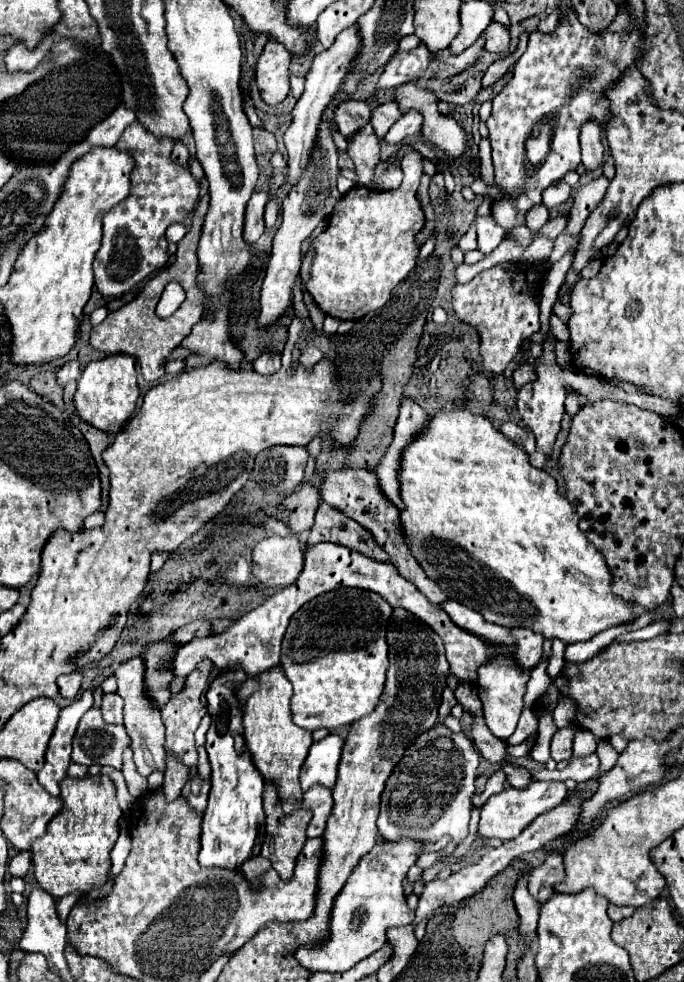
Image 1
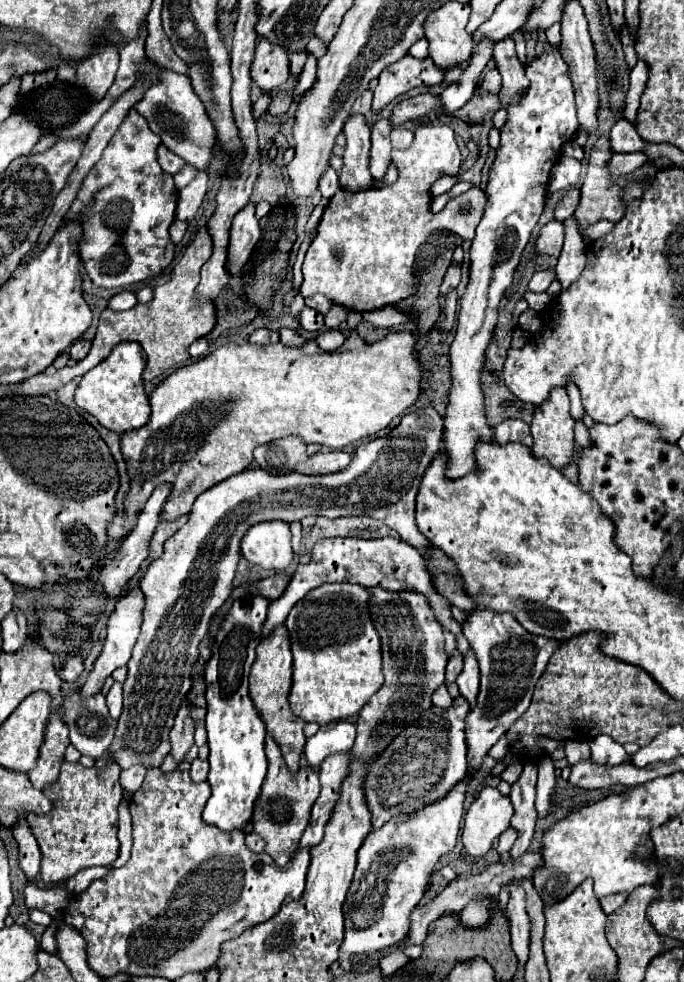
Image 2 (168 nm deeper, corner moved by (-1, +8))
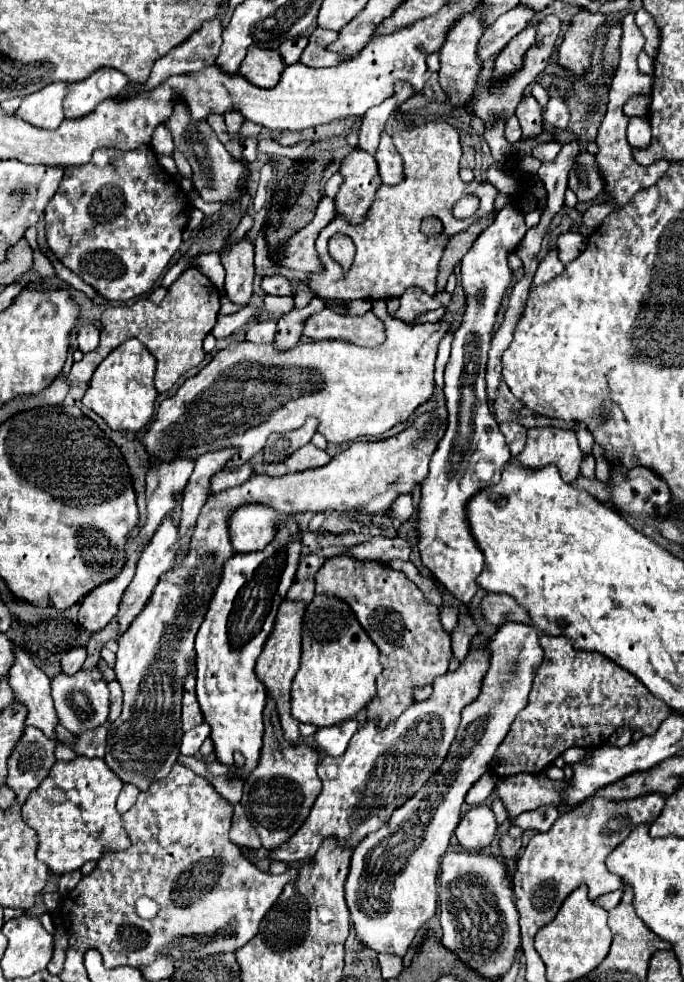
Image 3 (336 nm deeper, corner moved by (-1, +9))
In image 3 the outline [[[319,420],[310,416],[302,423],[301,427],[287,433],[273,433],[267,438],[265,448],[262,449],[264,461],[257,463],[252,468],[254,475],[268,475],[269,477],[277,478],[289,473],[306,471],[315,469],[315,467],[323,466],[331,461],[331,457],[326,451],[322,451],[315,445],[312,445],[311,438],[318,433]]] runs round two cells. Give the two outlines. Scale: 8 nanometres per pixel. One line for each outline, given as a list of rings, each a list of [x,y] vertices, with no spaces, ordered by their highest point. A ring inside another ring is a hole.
[[[310,416],[301,427],[287,433],[273,433],[267,438],[265,448],[262,449],[264,461],[280,462],[287,459],[294,451],[311,442],[311,438],[318,433],[319,420]]]
[[[307,443],[298,451],[294,451],[287,459],[280,462],[263,461],[257,463],[252,468],[254,475],[268,475],[269,477],[277,478],[289,473],[306,471],[315,469],[315,467],[326,465],[331,461],[331,457],[326,451],[322,451],[311,443]]]

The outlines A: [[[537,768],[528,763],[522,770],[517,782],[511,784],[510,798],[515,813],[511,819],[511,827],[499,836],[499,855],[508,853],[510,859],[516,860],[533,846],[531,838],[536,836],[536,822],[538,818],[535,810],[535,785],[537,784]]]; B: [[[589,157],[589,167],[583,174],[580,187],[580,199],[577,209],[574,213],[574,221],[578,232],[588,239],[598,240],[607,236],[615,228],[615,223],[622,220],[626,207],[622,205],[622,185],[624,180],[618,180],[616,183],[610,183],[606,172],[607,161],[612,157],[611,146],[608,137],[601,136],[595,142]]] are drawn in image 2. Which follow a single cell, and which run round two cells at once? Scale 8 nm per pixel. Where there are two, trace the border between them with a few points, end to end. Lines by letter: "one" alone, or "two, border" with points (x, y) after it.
A: two, border (511, 827), (516, 831), (517, 836), (508, 853)
B: two, border (615, 222), (612, 220), (600, 220), (582, 232)

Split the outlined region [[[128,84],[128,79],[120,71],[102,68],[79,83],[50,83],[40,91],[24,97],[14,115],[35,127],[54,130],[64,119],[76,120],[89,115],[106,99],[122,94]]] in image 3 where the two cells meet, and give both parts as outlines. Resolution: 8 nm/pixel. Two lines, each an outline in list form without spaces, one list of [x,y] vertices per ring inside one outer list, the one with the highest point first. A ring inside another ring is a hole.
[[[110,68],[99,69],[79,83],[68,84],[63,102],[64,119],[76,120],[89,115],[106,99],[122,94],[128,84],[125,75]]]
[[[55,82],[50,83],[48,86],[43,87],[40,91],[37,91],[21,100],[16,113],[14,114],[23,121],[26,121],[30,125],[35,127],[54,130],[61,125],[64,121],[64,108],[63,102],[68,92],[68,83]]]

